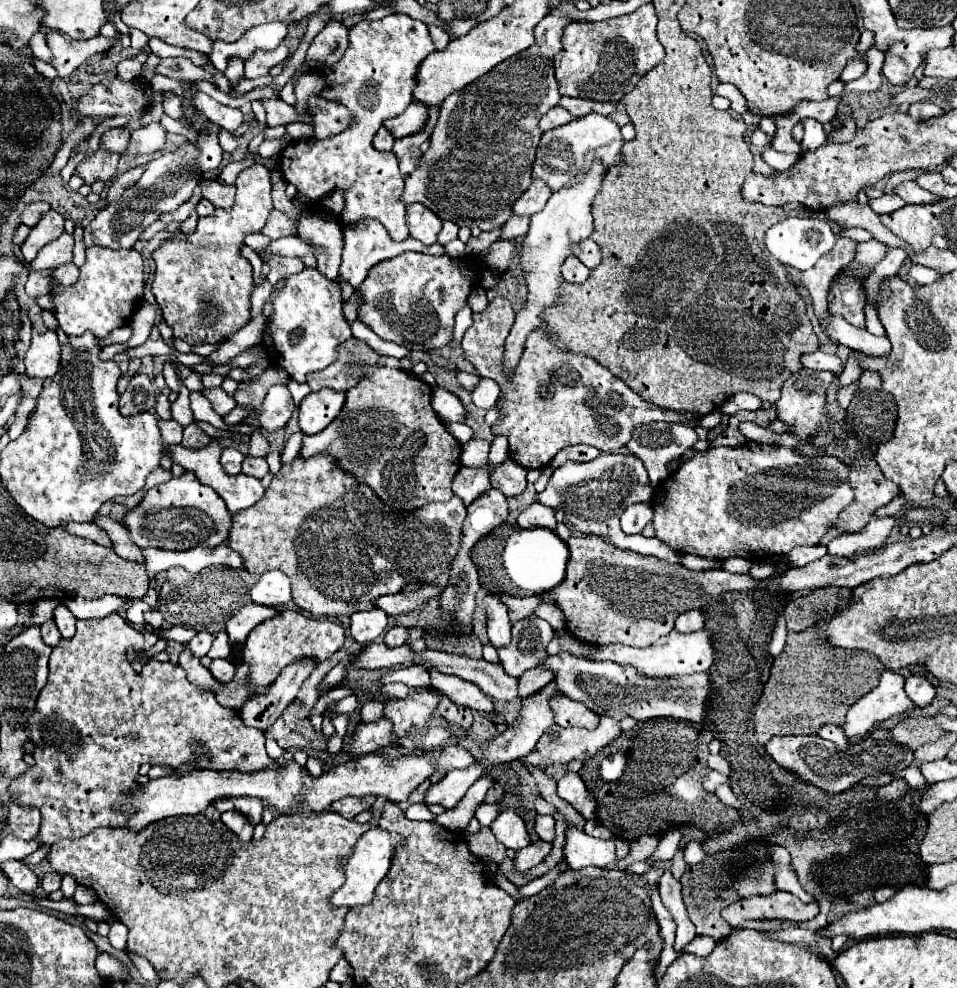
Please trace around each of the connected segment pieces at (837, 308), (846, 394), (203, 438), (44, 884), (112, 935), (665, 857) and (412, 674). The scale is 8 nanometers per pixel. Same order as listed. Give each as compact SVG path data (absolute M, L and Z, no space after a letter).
M838 273L828 289L828 309L832 313L842 315L854 327L864 327L864 307L866 307L866 293L856 279L842 279Z
M858 381L846 385L846 387L842 387L842 389L838 391L838 403L840 403L840 407L848 407L848 405L850 405L856 389L858 389Z
M196 423L184 427L184 439L182 439L182 447L190 447L190 449L202 449L206 445L210 445L212 437L206 435Z
M46 873L44 875L44 879L40 881L40 887L44 889L44 893L48 895L48 893L52 893L52 891L56 891L56 889L60 889L60 875L58 873Z
M108 919L110 923L110 933L108 933L108 939L112 943L112 947L116 949L126 949L126 937L128 937L128 931L126 931L126 925L118 919Z
M668 831L664 839L660 839L660 845L654 849L654 853L650 855L650 859L662 859L662 861L670 861L674 857L674 853L678 851L678 841L680 841L682 833L680 831Z
M412 665L412 667L402 667L396 671L390 671L380 678L381 684L391 682L402 682L412 685L412 687L430 687L430 677L428 671L420 665Z

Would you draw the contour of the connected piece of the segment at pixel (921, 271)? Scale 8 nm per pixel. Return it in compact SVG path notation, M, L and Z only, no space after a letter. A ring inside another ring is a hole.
M912 265L910 271L912 271L910 277L914 277L914 281L918 281L920 285L928 285L928 283L934 283L940 279L940 273L936 273L934 269L922 267L922 265Z

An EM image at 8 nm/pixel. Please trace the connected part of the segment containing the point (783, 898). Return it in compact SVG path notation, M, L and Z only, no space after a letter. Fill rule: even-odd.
M774 891L770 895L752 895L738 899L722 909L722 917L732 927L742 927L748 919L784 919L784 921L810 921L818 915L818 903L802 903L796 895Z

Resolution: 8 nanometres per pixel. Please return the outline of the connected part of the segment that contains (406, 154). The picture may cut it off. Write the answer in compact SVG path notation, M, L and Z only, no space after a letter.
M428 107L428 111L430 111L430 119L426 119L426 127L424 127L422 131L418 131L418 135L410 135L410 137L406 137L406 139L396 139L396 141L394 141L392 151L394 151L394 153L398 155L398 159L400 159L400 169L402 169L402 175L404 175L404 177L408 177L408 175L416 169L416 165L418 165L418 161L420 161L420 157L422 157L420 145L432 135L432 131L434 131L434 127L436 127L440 107Z

